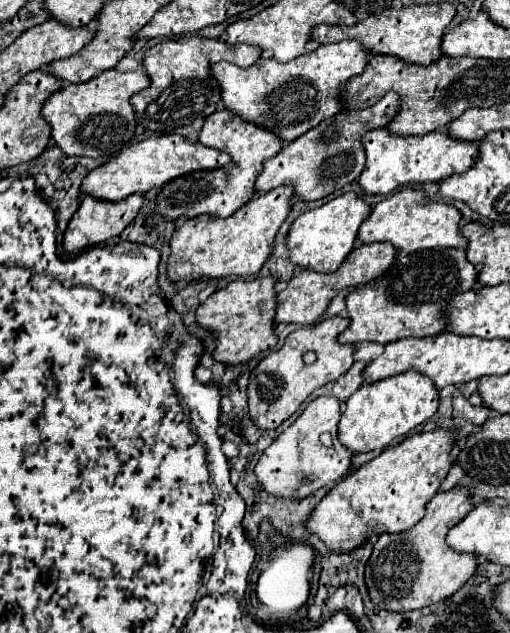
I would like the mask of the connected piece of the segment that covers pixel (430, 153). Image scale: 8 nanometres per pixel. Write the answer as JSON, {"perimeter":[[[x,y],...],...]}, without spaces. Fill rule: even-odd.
{"perimeter":[[[386,128],[370,130],[362,136],[366,152],[366,168],[362,170],[358,184],[366,194],[390,194],[400,186],[416,186],[424,182],[440,182],[446,176],[466,172],[478,152],[478,142],[458,142],[446,132],[430,132],[424,136],[394,136]]]}

